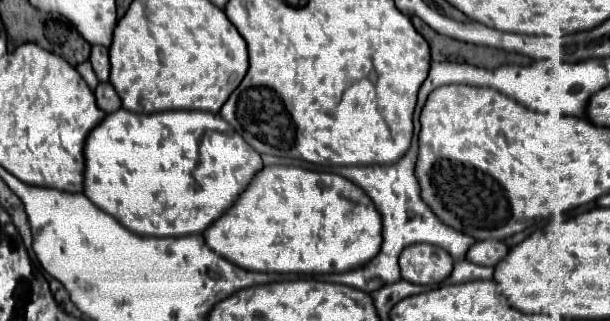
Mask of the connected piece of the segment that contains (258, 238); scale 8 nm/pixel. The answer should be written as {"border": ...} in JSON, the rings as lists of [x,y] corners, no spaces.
{"border":[[[265,166],[255,176],[255,182],[251,182],[251,186],[247,186],[247,190],[239,196],[239,202],[235,202],[235,206],[231,206],[231,210],[227,210],[227,214],[223,214],[223,218],[219,218],[219,222],[213,222],[203,232],[203,236],[205,236],[207,246],[211,246],[211,250],[215,250],[219,256],[227,258],[229,262],[233,262],[245,270],[279,272],[279,274],[331,274],[331,272],[357,270],[357,268],[363,268],[367,262],[371,262],[381,252],[381,244],[383,244],[381,232],[383,232],[383,220],[381,220],[381,214],[377,212],[373,200],[351,180],[347,180],[339,174],[333,174],[333,172],[317,172],[317,170],[297,168],[297,166]]]}

